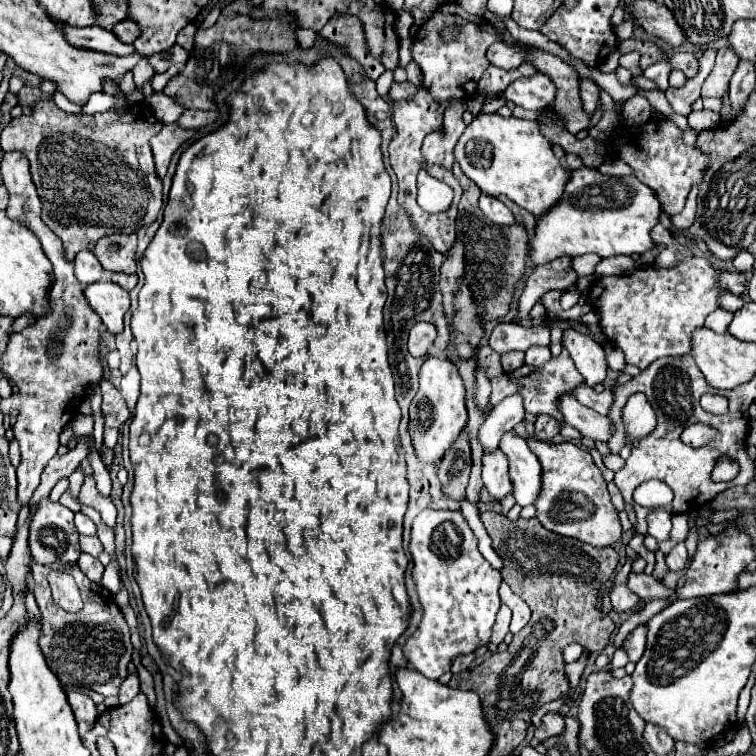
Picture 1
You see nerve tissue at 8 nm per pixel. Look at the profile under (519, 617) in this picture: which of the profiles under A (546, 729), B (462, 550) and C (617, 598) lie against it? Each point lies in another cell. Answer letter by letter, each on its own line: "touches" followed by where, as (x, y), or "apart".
A: apart
B: touches (499, 592)
C: apart

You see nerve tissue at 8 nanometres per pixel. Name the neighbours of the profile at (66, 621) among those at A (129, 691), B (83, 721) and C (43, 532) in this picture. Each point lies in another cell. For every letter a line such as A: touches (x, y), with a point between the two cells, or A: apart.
A: touches (121, 683)
B: touches (70, 687)
C: touches (41, 564)

